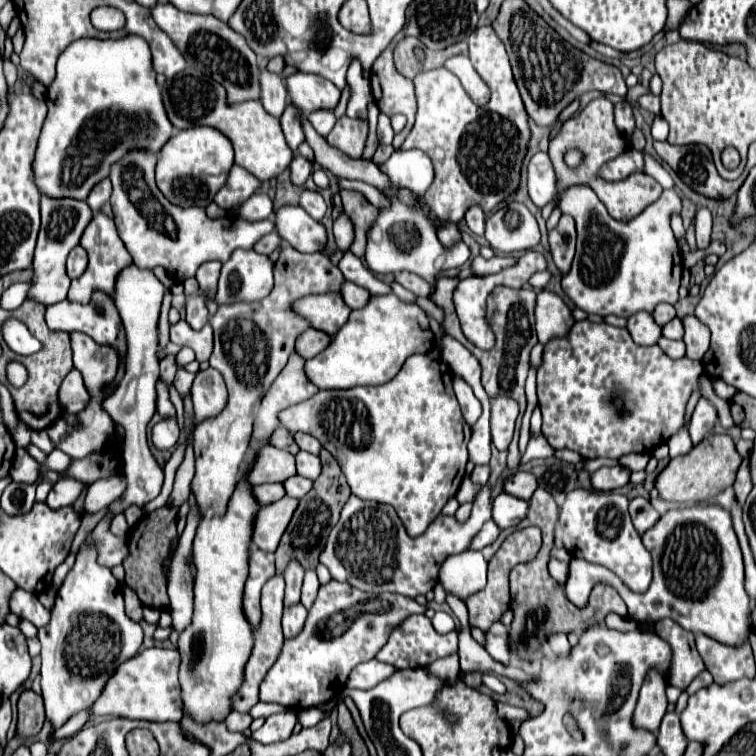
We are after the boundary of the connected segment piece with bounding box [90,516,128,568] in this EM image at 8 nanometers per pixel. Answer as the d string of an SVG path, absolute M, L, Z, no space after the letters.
M104 516L98 526L92 530L90 540L96 542L98 554L100 554L100 564L114 568L120 566L126 556L128 556L128 546L126 546L126 538L118 538L110 532L111 517Z

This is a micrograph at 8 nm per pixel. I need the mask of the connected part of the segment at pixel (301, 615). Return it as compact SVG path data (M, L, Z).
M302 604L292 606L292 610L284 608L284 618L282 618L282 628L284 628L284 638L294 638L300 634L304 622L306 622L306 610Z

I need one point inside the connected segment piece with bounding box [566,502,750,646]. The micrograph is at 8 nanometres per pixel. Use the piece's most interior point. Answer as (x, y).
(698, 581)

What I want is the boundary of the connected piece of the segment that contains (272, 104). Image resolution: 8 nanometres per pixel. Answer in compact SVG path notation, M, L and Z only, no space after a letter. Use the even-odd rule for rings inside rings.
M262 68L260 72L260 88L262 88L262 106L268 114L280 118L286 106L286 86L282 82L282 76L276 72L270 72L268 68Z

